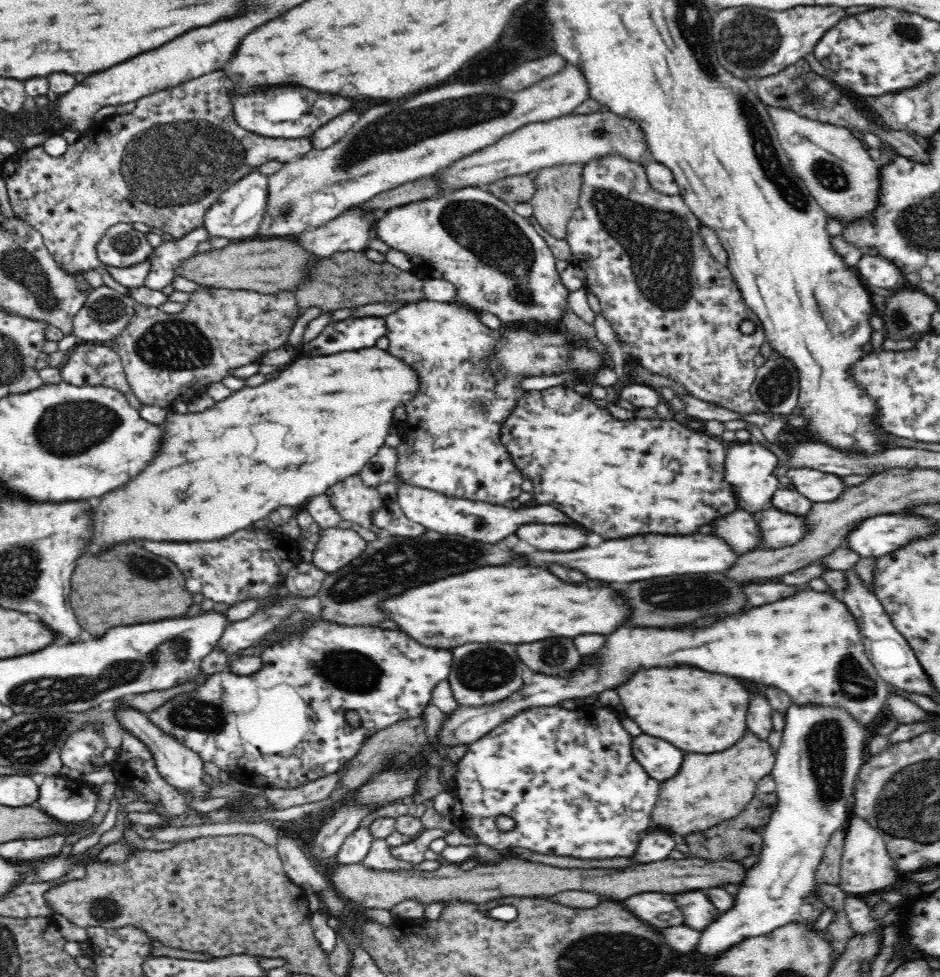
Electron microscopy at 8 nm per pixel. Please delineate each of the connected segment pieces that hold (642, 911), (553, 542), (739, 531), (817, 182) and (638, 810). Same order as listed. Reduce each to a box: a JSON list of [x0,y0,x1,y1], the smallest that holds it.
[[628,892,686,928],[518,524,588,552],[712,509,760,554],[768,106,883,225],[451,697,660,860]]

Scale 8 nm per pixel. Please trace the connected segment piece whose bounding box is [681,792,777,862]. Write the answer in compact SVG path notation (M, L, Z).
M757 793L748 803L748 806L731 819L719 822L716 826L703 831L689 832L681 838L688 845L689 854L693 853L707 860L732 860L742 861L748 856L757 856L761 851L762 835L768 824L772 811L776 808L777 797L775 794Z

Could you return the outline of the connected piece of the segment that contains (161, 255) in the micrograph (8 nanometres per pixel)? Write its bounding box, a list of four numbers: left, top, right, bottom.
[143,224,210,291]

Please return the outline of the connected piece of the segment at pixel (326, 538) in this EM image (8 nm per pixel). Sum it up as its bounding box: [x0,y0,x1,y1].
[314,528,369,574]

